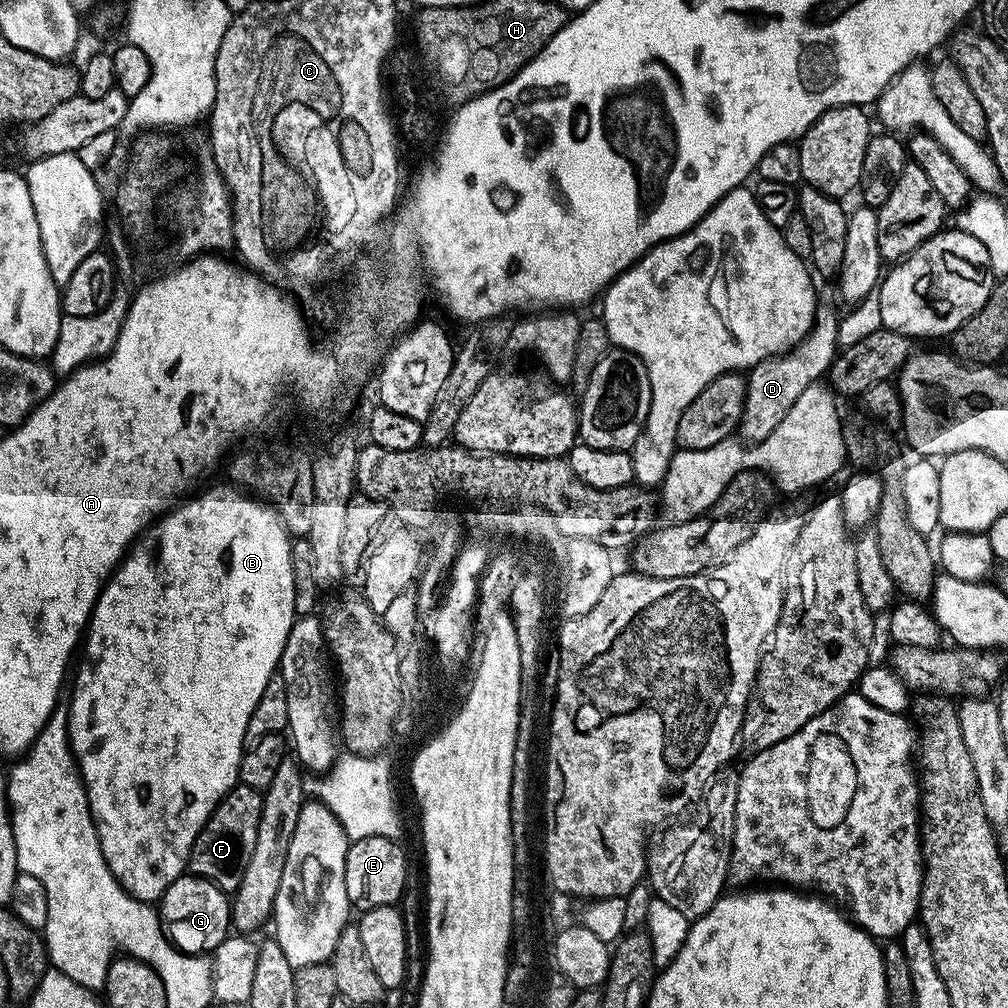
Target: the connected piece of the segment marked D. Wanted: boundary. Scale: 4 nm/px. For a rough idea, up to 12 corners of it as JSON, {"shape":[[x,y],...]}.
{"shape":[[835,289],[803,342],[749,371],[739,435],[757,446],[840,348]]}

